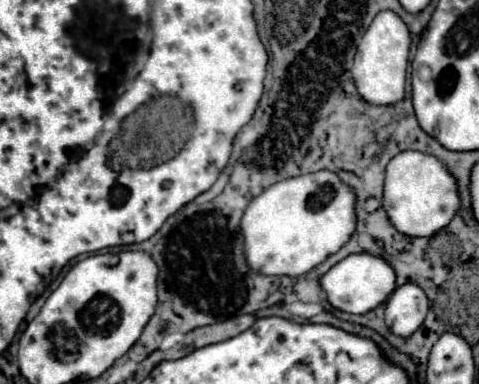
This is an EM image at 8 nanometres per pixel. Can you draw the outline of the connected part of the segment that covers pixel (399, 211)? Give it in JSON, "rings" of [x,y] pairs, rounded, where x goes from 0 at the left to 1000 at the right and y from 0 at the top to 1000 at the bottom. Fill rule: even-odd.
{"rings":[[[846,391],[808,427],[800,542],[808,547],[816,583],[837,609],[900,615],[946,573],[958,536],[962,516],[954,495],[954,464],[916,411],[871,391]]]}

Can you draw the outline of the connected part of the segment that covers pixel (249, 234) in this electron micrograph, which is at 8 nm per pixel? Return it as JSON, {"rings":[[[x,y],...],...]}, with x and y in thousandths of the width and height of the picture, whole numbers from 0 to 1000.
{"rings":[[[691,443],[587,469],[516,536],[503,589],[511,609],[516,688],[545,714],[633,719],[699,661],[737,615],[745,589],[745,510]]]}

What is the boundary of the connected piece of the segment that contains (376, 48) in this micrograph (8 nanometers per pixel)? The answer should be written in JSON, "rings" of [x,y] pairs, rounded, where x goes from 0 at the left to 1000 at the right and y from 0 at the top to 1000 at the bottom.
{"rings":[[[791,31],[766,83],[758,89],[754,115],[745,120],[741,167],[737,167],[737,208],[749,245],[775,271],[825,271],[846,245],[846,193],[854,167],[854,120],[858,89],[846,57],[820,31]]]}

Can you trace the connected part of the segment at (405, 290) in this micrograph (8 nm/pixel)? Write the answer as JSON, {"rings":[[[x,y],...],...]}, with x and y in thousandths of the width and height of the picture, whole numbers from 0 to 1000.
{"rings":[[[871,740],[833,745],[808,781],[804,839],[829,875],[858,875],[891,818],[896,781]]]}

